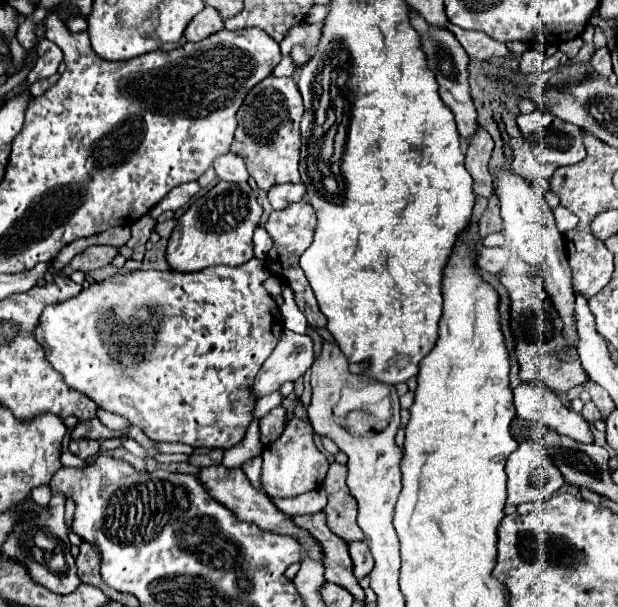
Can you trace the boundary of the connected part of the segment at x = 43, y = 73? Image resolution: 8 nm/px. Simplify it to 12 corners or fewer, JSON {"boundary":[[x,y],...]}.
{"boundary":[[52,41],[38,45],[38,63],[28,73],[32,85],[58,71],[62,51]]}

